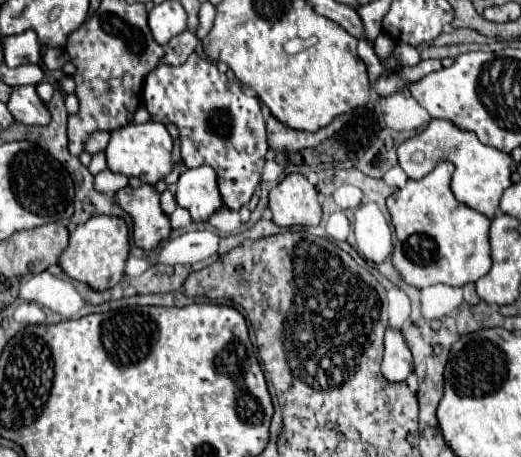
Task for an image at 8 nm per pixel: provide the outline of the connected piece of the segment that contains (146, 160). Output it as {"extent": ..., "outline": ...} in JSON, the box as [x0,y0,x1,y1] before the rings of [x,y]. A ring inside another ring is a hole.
{"extent":[105,121,173,185],"outline":[[[155,121],[129,123],[121,129],[111,131],[111,139],[109,139],[109,145],[105,149],[107,169],[113,173],[137,177],[143,183],[155,185],[157,181],[165,179],[165,175],[171,173],[171,169],[173,169],[171,149],[173,149],[173,141],[171,141],[171,135],[167,133],[163,123],[155,123]]]}

